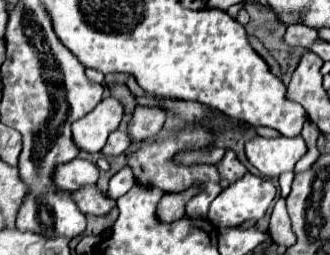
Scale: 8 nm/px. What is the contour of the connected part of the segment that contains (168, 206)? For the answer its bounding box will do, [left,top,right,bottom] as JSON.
[158,187,194,223]

